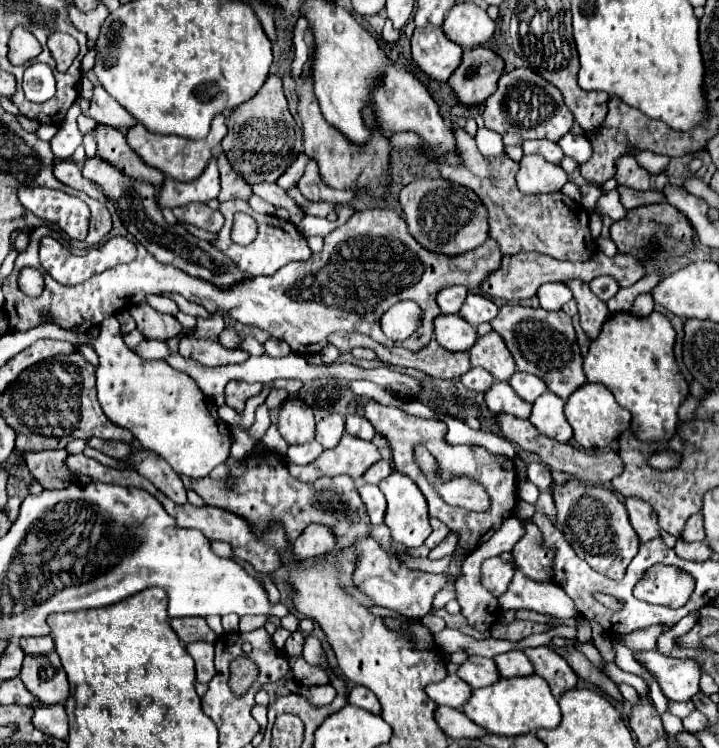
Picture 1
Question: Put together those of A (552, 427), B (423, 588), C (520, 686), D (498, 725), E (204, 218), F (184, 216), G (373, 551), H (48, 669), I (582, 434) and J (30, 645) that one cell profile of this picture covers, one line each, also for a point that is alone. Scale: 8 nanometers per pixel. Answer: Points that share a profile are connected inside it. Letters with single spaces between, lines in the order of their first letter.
A
B G
C D
E F
H
I
J

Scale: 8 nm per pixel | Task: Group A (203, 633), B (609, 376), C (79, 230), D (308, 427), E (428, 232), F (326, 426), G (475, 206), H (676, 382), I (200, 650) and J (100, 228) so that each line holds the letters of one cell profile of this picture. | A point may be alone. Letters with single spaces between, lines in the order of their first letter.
A
B H
C
D
E G
F
I
J

